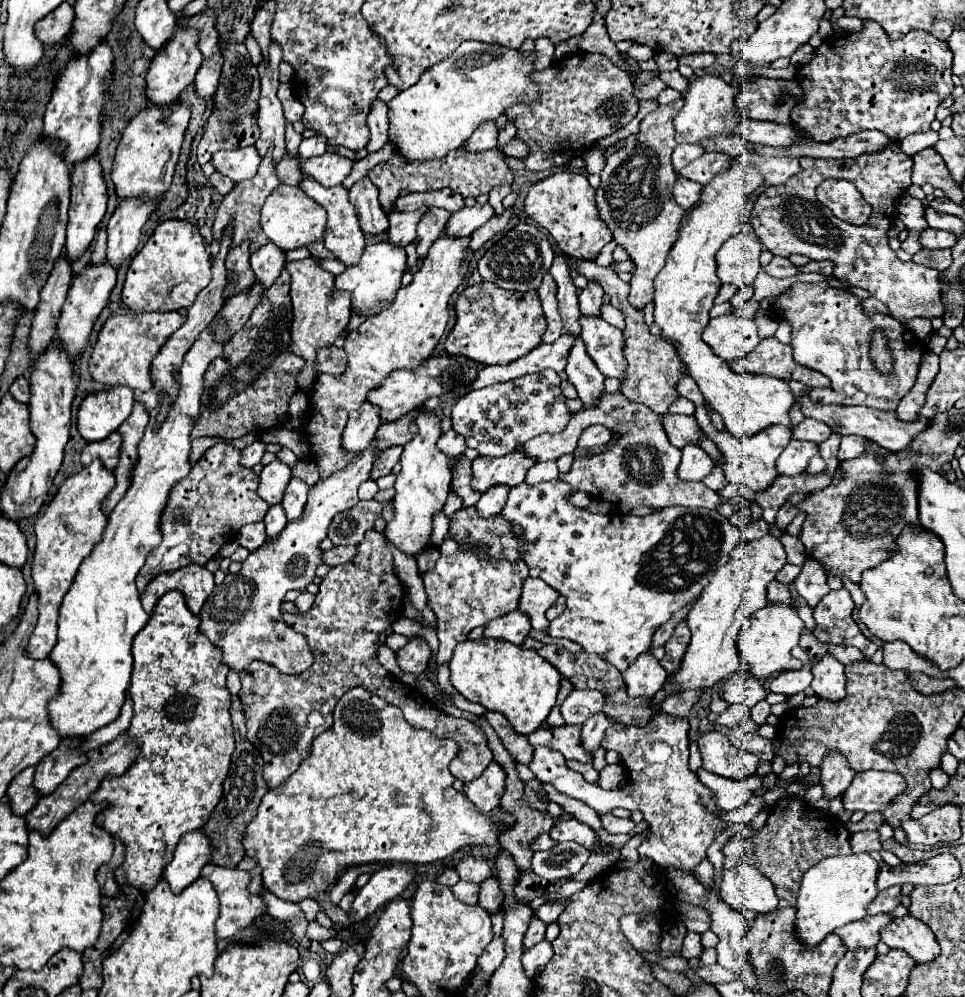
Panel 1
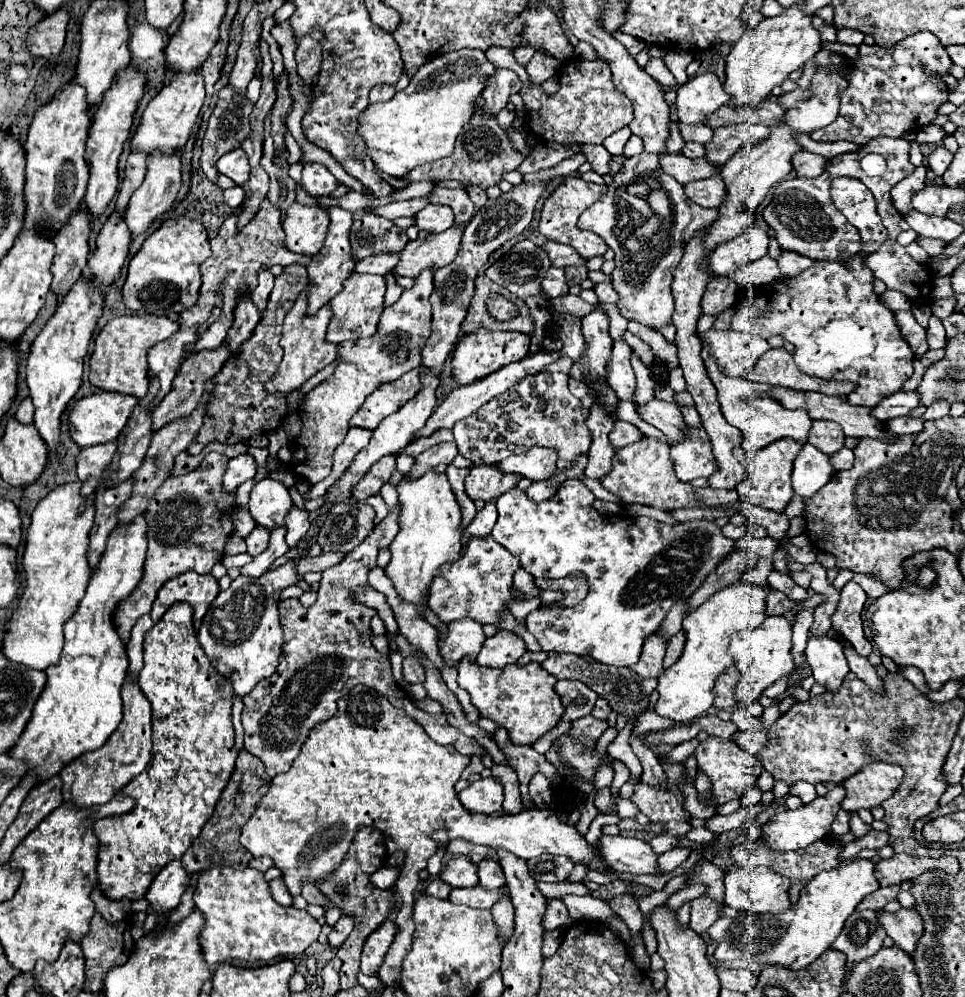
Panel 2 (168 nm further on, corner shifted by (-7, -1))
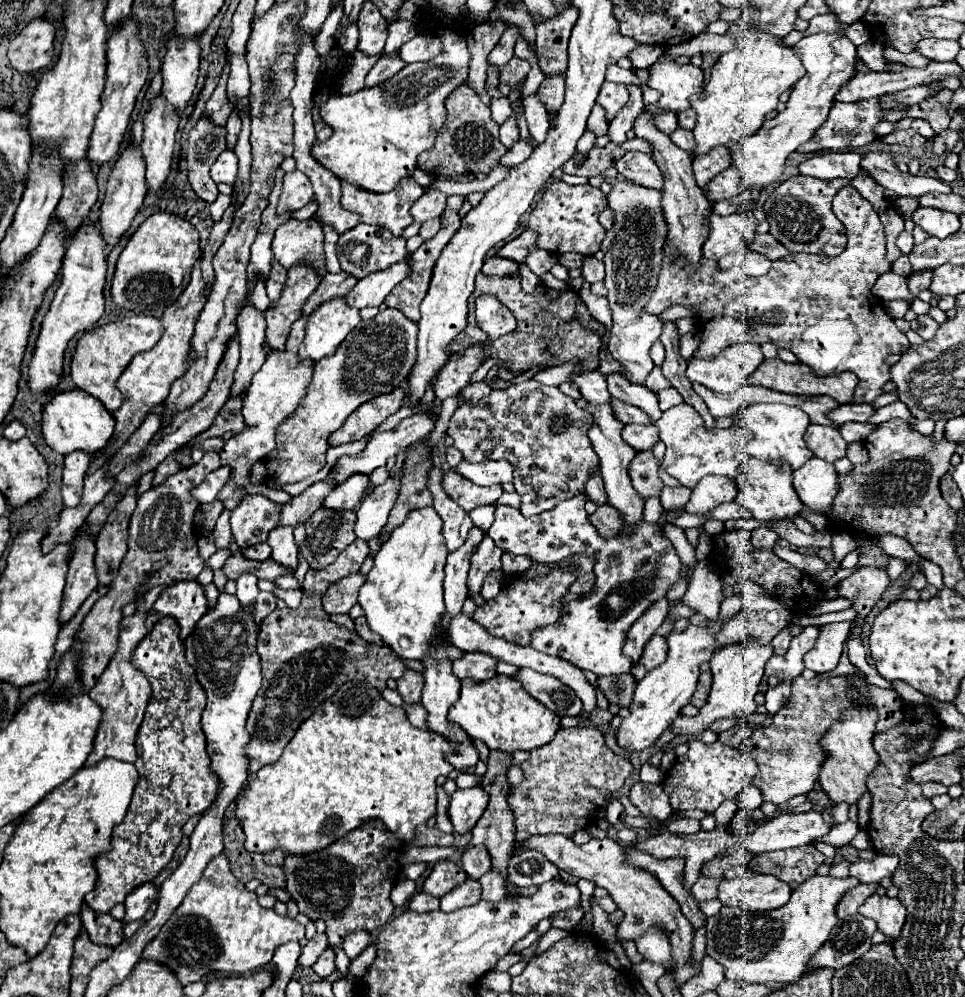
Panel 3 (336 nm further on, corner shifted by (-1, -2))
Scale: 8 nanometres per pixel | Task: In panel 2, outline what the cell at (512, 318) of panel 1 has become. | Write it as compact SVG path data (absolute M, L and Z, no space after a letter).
M478 331L474 335L464 335L464 339L458 341L454 355L452 355L452 377L456 379L458 385L470 385L500 367L520 361L530 347L530 337L522 333L504 333L504 331Z

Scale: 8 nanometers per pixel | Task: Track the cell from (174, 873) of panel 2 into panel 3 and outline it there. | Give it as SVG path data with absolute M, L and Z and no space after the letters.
M154 882L142 884L140 888L136 888L136 892L130 892L126 896L126 916L122 922L132 922L132 920L142 920L144 914L148 912L148 908L158 900L158 892L160 888Z

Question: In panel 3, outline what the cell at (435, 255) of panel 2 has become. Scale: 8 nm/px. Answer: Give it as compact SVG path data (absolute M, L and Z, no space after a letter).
M406 256L402 262L392 264L392 268L386 268L384 272L372 272L372 276L358 280L354 290L346 294L346 300L354 308L366 308L366 306L380 306L384 302L384 296L400 284L408 272L412 272L410 256Z

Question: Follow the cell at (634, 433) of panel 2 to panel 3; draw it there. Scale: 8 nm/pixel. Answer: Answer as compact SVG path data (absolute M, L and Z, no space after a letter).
M628 424L628 426L624 426L622 436L624 436L624 442L636 450L650 450L658 440L658 428L654 424L650 424L650 426Z

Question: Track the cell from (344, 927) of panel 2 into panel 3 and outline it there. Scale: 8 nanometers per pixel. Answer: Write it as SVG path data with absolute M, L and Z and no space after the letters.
M316 934L304 948L302 954L298 958L298 966L302 968L310 968L324 952L324 948L328 948L328 936L326 934Z

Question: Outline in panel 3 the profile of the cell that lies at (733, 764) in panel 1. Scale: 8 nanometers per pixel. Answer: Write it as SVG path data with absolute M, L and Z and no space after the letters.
M720 740L714 744L690 742L688 746L688 754L676 760L676 764L670 772L666 772L666 778L662 782L674 810L698 808L704 812L714 812L724 800L736 798L742 792L742 788L748 786L758 774L758 764L750 756L746 756L734 746L722 744Z

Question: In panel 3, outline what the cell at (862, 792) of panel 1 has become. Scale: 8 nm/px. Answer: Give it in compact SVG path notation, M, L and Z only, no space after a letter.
M854 690L854 696L856 696L854 700L858 700L864 708L844 712L844 716L842 716L844 720L840 724L830 726L824 740L822 740L822 748L828 752L828 758L826 758L826 762L822 766L822 772L820 772L820 786L834 804L840 804L840 802L858 804L860 796L864 792L868 792L866 780L870 778L870 774L880 764L880 758L876 756L876 752L872 748L872 738L874 738L874 732L876 732L878 714L874 712L874 708L870 708L862 700L862 696L856 690Z

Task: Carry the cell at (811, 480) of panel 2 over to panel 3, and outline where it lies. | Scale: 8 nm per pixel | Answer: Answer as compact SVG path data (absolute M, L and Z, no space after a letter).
M812 456L808 464L792 474L792 484L802 504L810 506L816 512L828 514L832 508L832 500L838 492L836 478L838 472L830 462Z

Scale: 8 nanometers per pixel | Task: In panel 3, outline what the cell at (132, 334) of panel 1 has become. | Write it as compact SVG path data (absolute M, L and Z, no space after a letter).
M132 316L130 320L122 318L84 332L82 338L78 340L78 346L74 350L72 364L70 364L70 374L74 384L90 392L110 412L114 412L116 408L120 408L120 404L124 404L124 394L116 388L116 380L126 370L126 366L130 364L136 352L144 352L156 346L156 342L160 340L160 334L164 334L164 326L162 326L162 320L154 316Z

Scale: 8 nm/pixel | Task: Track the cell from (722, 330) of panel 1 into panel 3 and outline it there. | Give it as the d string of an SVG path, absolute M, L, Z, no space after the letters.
M732 344L714 358L690 358L686 376L690 382L730 394L746 384L746 378L762 360L764 356L758 344Z

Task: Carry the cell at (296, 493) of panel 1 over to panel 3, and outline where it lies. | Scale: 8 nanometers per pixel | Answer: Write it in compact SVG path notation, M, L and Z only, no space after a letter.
M276 526L270 536L268 536L268 544L272 548L272 558L288 568L296 568L298 566L298 548L294 544L294 528L288 526Z

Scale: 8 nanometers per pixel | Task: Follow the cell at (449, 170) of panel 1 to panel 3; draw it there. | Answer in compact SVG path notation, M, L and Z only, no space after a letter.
M466 84L456 88L456 92L448 96L446 108L448 120L438 132L432 150L418 156L418 168L432 176L464 176L478 172L488 174L508 152L508 148L504 148L504 144L498 138L498 124L492 120L490 108Z

